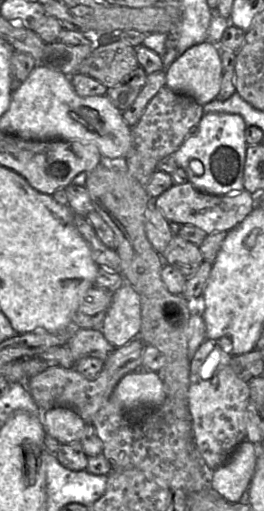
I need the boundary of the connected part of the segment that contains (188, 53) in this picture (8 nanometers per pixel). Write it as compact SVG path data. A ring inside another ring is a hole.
M204 41L188 48L164 71L168 88L193 98L203 106L217 98L224 70L218 47L208 41Z

